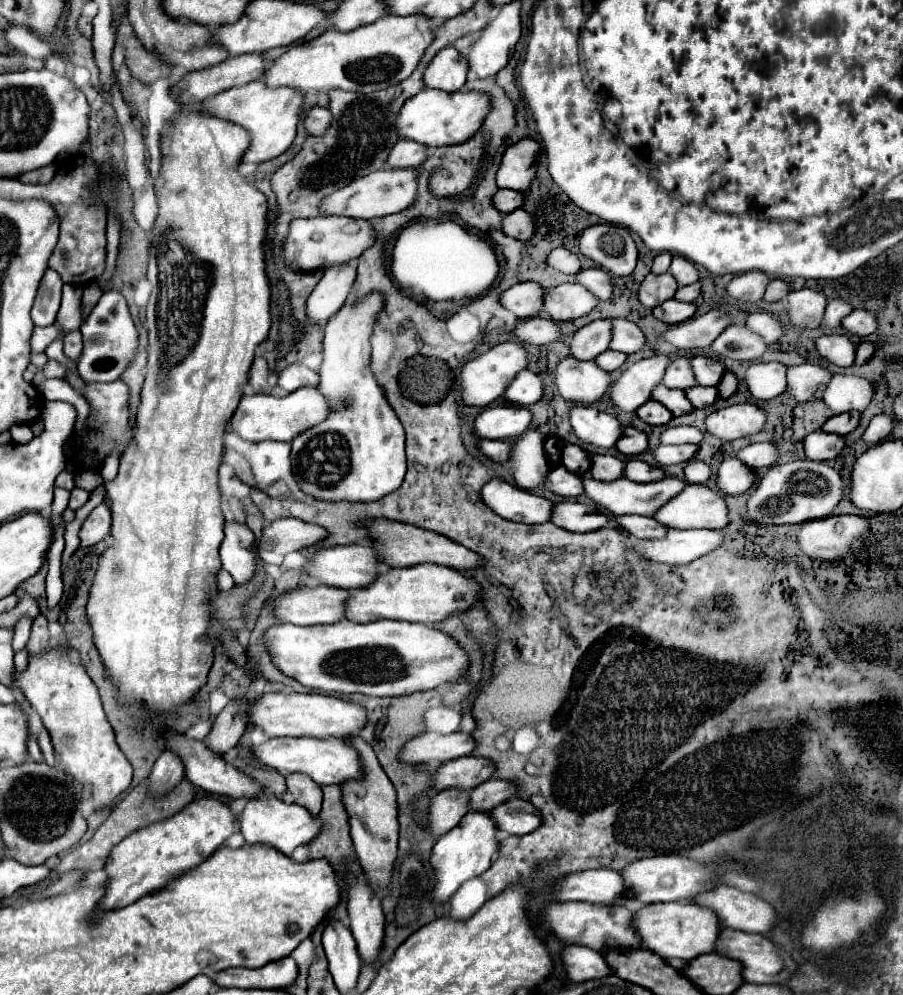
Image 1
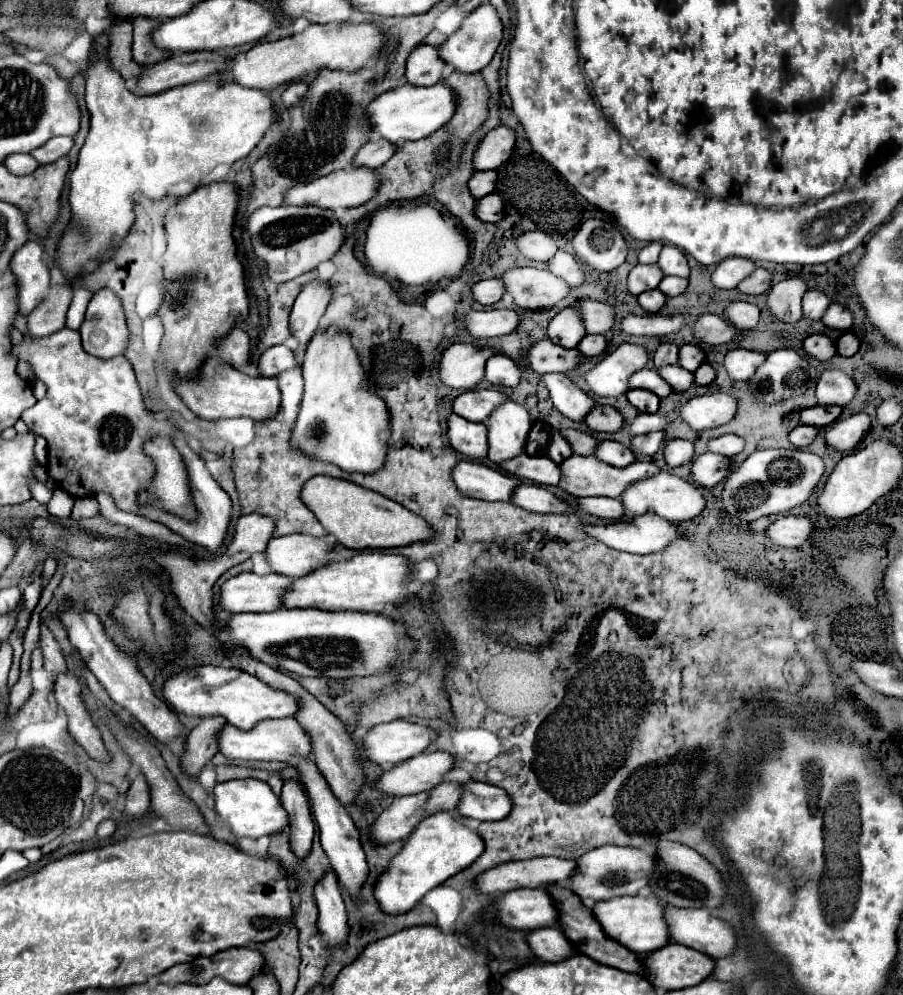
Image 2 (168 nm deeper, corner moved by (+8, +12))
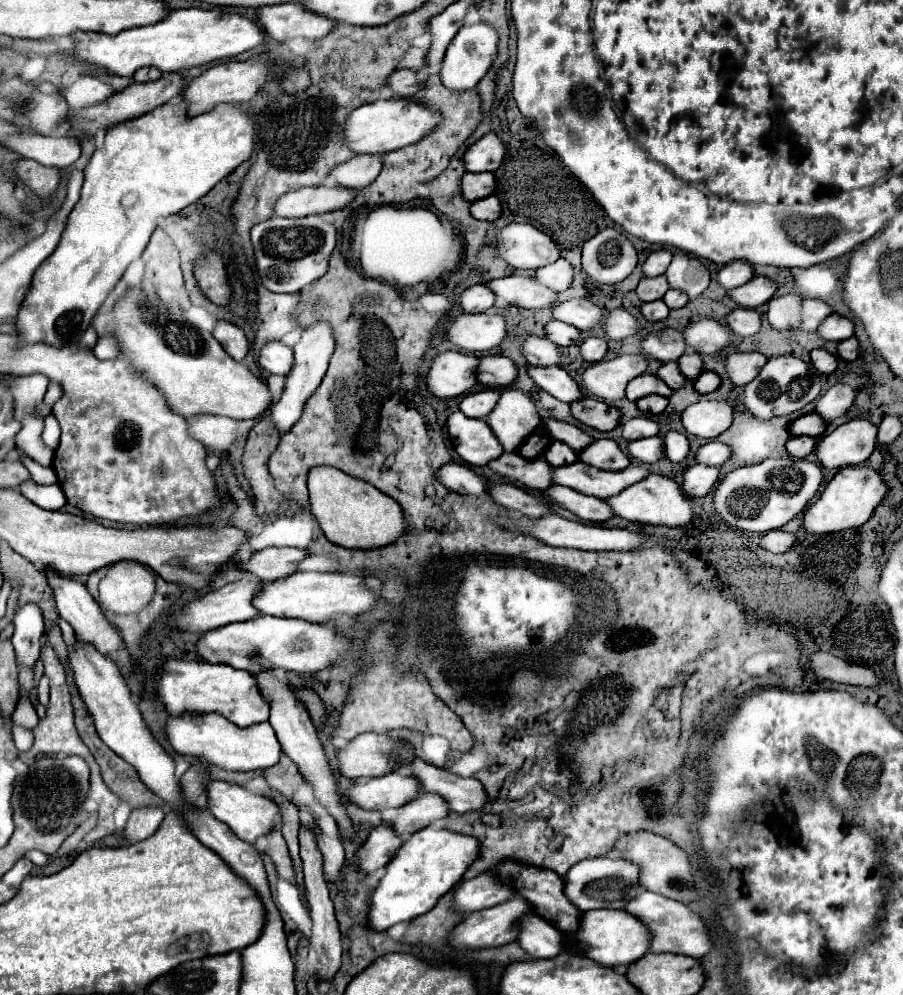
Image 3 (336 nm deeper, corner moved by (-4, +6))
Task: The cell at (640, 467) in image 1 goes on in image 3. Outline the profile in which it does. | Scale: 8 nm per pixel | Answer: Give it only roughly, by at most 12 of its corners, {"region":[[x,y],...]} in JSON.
{"region":[[596,439],[578,459],[598,469],[620,471],[630,457],[612,439]]}

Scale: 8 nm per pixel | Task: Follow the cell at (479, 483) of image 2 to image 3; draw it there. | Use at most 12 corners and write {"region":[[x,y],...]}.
{"region":[[444,463],[436,479],[458,495],[484,495],[484,479]]}

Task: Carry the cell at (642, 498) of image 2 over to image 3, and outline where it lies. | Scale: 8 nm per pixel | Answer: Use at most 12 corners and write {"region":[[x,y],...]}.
{"region":[[650,473],[604,499],[614,515],[680,527],[692,503],[680,485]]}

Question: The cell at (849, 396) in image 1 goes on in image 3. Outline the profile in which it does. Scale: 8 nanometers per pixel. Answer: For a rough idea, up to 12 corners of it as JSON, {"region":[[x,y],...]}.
{"region":[[836,383],[816,399],[814,413],[832,421],[850,409],[856,391]]}

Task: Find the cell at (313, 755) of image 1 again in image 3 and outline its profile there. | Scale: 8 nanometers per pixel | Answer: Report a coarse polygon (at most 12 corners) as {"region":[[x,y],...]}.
{"region":[[220,713],[164,725],[178,755],[226,771],[268,769],[280,743],[268,721],[236,727]]}

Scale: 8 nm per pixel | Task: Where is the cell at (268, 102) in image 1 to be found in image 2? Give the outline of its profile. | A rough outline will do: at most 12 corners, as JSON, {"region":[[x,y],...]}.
{"region":[[96,37],[56,265],[88,273],[160,199],[246,157],[264,89],[134,95]]}

